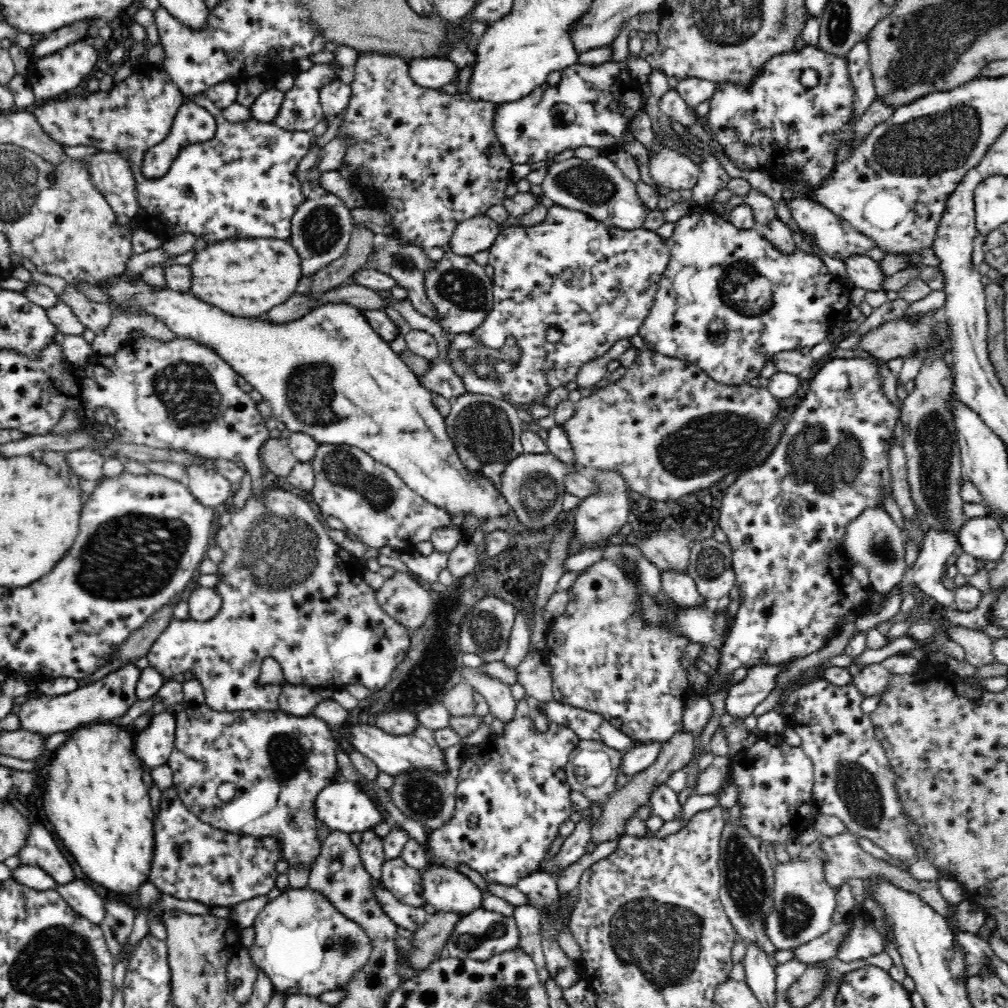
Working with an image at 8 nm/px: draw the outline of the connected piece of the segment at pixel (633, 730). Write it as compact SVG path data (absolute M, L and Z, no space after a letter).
M622 539L608 542L606 547L605 559L592 564L570 588L572 599L564 613L549 624L544 648L538 653L549 666L553 695L560 704L601 714L608 723L640 741L640 744L667 740L682 731L683 710L691 696L687 674L680 665L680 658L691 643L683 636L667 632L665 628L647 626L637 614L640 592L650 592L662 603L670 599L662 590L659 568L642 556L639 548Z

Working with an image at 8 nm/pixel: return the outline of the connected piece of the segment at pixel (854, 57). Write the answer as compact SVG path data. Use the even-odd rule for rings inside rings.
M869 40L858 42L851 51L847 52L846 58L850 81L854 83L854 122L856 122L862 118L862 114L868 110L868 106L871 106L876 98L876 85L874 85L872 67L870 67Z

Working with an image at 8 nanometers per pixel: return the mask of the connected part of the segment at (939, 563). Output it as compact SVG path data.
M928 531L923 536L923 547L909 570L904 572L902 580L895 586L900 591L900 597L903 599L908 595L913 595L916 590L921 591L921 594L927 595L928 598L941 602L945 606L953 606L955 592L950 592L944 588L943 578L946 570L946 560L950 554L958 553L960 551L960 544L957 540L958 534L951 534L951 532L936 532Z

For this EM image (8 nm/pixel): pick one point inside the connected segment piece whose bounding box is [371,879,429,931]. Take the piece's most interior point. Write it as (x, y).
(403, 915)

